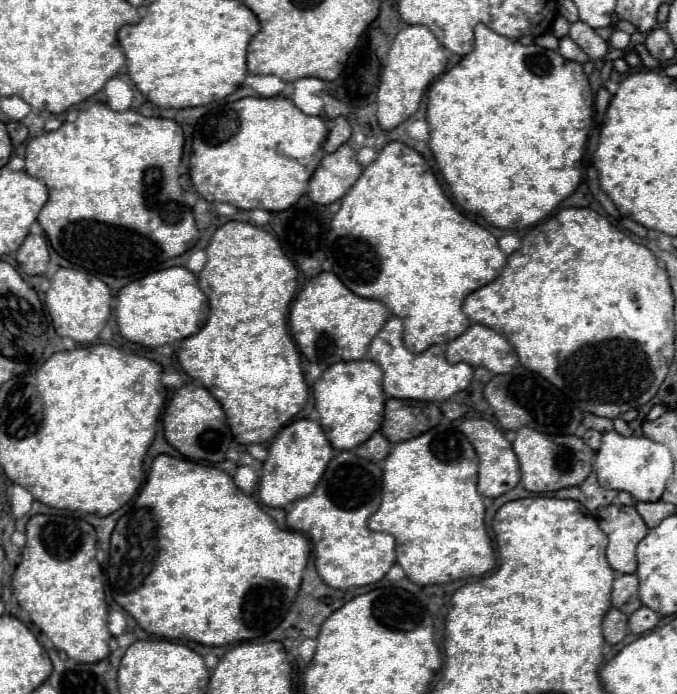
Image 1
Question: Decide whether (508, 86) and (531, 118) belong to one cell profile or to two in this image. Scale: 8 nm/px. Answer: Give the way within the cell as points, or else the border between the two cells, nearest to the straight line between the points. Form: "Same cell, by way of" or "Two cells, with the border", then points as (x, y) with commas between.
Same cell, by way of (523, 106)

